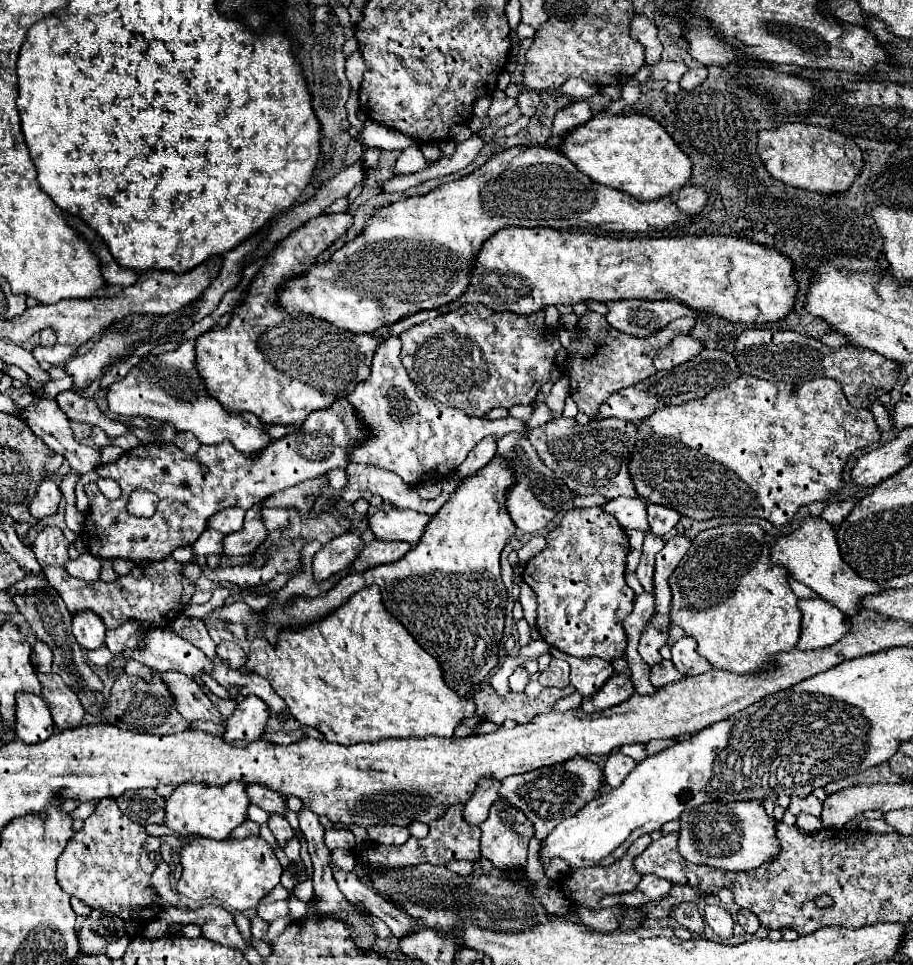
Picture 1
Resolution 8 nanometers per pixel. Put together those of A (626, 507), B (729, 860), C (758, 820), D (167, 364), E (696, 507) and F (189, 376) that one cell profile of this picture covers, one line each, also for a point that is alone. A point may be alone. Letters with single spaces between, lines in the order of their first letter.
A
B C
D F
E

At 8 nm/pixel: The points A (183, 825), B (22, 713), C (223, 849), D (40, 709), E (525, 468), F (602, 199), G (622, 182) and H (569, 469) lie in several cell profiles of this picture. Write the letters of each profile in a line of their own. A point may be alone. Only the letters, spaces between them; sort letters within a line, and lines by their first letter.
A
B D
C
E
F
G
H

